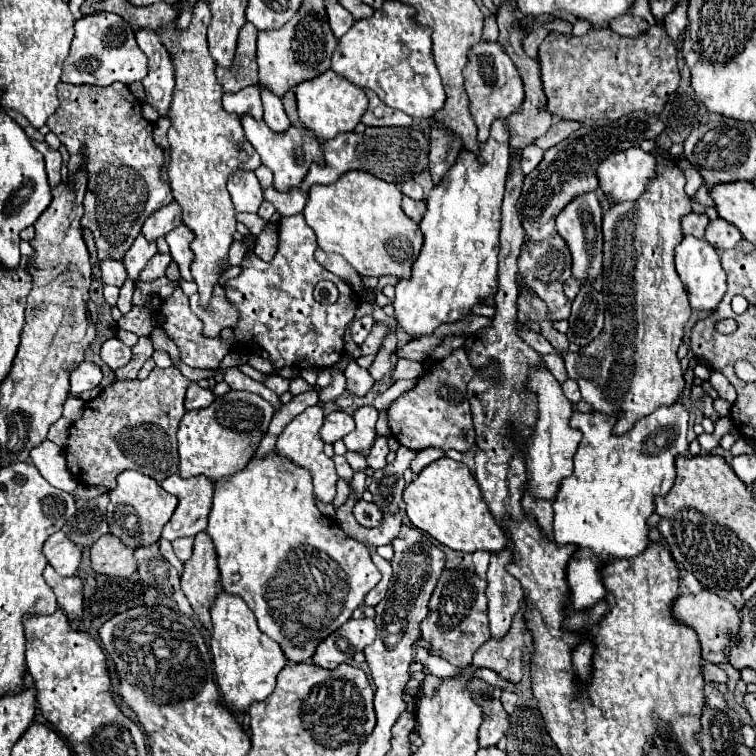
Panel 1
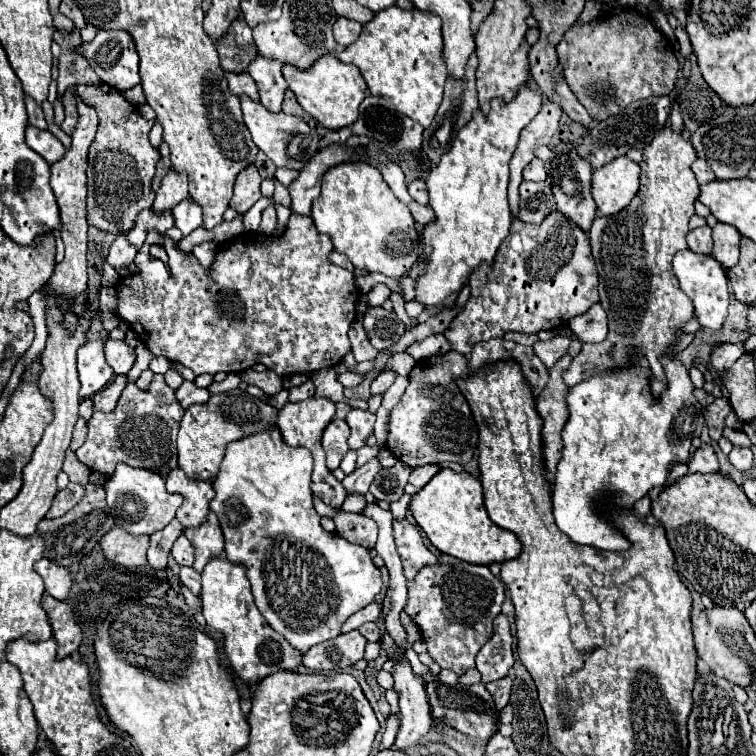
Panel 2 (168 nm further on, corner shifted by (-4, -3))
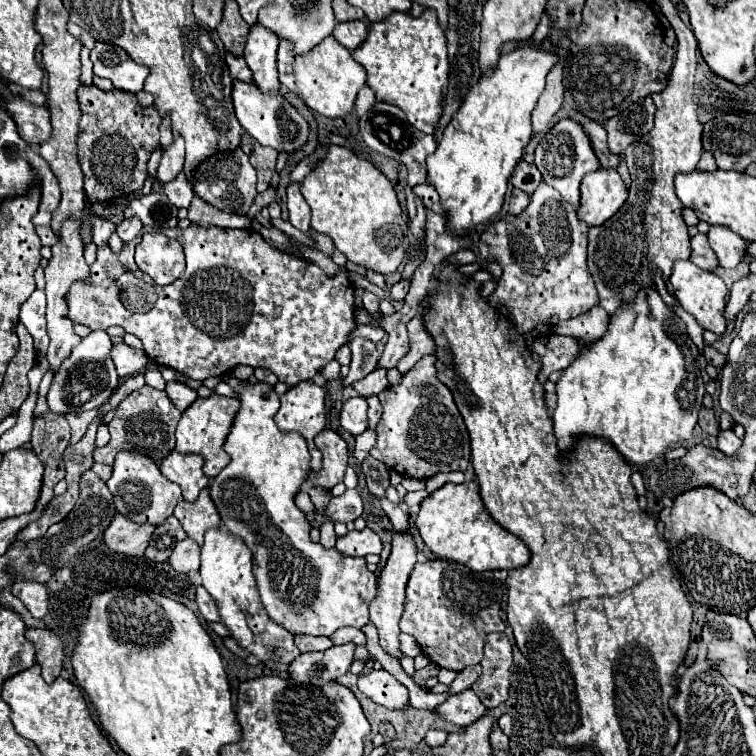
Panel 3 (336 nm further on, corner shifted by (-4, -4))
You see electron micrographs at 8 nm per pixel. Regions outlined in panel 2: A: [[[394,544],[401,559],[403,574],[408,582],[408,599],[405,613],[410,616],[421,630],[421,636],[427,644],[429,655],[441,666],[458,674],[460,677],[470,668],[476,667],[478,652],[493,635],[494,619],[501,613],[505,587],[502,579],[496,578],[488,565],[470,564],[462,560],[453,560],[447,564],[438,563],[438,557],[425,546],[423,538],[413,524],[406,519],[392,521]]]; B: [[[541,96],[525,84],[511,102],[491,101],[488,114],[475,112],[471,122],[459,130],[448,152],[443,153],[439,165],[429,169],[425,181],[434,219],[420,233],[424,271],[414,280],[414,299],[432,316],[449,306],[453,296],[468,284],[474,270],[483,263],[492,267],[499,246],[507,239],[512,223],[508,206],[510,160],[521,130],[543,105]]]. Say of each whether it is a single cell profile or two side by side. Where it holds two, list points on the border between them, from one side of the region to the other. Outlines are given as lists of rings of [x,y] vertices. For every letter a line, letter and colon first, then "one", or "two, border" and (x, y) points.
A: two, border (437, 563), (425, 565), (408, 583)
B: one

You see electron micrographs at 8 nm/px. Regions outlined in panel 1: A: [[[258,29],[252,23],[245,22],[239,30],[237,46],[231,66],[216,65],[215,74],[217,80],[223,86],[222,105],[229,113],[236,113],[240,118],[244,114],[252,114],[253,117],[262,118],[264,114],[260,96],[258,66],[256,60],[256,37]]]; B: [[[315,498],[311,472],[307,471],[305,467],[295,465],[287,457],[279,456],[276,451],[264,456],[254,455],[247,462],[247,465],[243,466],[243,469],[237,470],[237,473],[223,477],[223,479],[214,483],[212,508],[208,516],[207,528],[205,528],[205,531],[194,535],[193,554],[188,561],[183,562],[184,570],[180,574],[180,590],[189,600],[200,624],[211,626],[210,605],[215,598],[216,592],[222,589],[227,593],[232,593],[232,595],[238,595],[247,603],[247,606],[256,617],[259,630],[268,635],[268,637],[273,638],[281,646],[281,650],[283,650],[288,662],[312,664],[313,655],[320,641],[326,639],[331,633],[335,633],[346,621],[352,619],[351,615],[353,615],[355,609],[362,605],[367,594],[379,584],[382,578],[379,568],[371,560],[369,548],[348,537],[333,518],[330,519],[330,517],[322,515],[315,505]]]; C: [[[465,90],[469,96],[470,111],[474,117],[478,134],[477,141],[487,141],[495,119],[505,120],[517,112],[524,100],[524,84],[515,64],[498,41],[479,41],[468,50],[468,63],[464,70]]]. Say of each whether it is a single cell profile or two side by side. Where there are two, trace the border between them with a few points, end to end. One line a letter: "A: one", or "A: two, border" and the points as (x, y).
A: two, border (257, 85), (251, 84), (224, 92)
B: two, border (205, 530), (212, 540), (216, 551), (219, 586), (221, 588)
C: one

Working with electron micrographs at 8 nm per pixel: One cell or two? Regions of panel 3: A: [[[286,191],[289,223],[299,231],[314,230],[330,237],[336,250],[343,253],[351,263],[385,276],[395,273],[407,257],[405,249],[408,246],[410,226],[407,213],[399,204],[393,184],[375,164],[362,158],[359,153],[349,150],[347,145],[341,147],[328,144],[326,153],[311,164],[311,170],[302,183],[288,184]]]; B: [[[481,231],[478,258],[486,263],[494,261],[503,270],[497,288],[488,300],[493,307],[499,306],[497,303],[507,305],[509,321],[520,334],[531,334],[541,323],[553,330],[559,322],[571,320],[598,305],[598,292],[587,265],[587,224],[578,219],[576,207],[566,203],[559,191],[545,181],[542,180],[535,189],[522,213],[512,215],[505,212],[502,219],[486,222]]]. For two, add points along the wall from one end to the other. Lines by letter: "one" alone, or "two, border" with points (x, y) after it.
A: two, border (300, 184), (300, 194), (310, 208), (309, 224), (311, 229)
B: one

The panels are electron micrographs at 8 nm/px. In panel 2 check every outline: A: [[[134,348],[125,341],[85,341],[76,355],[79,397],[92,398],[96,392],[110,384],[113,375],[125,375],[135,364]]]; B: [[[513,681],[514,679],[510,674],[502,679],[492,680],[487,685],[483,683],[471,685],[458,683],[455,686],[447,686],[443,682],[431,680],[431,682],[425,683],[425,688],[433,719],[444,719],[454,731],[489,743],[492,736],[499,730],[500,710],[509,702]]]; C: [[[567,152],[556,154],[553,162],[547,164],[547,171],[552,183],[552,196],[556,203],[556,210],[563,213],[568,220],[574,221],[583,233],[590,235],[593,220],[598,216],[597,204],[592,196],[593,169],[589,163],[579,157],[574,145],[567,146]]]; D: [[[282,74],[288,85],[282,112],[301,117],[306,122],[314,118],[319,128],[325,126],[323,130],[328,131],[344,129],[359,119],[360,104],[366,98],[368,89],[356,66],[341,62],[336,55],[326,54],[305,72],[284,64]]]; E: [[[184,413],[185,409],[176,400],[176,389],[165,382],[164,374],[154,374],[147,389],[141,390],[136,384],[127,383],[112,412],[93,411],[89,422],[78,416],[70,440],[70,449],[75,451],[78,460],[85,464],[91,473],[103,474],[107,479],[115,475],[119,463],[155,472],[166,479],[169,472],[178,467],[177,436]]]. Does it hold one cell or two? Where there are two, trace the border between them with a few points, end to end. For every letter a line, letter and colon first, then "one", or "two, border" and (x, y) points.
A: two, border (104, 341), (103, 357), (114, 374)
B: two, border (486, 685), (485, 687), (491, 695), (494, 706), (499, 711)
C: one
D: two, border (288, 89), (295, 96), (300, 107), (311, 117)
E: two, border (87, 422), (86, 435), (76, 451)

